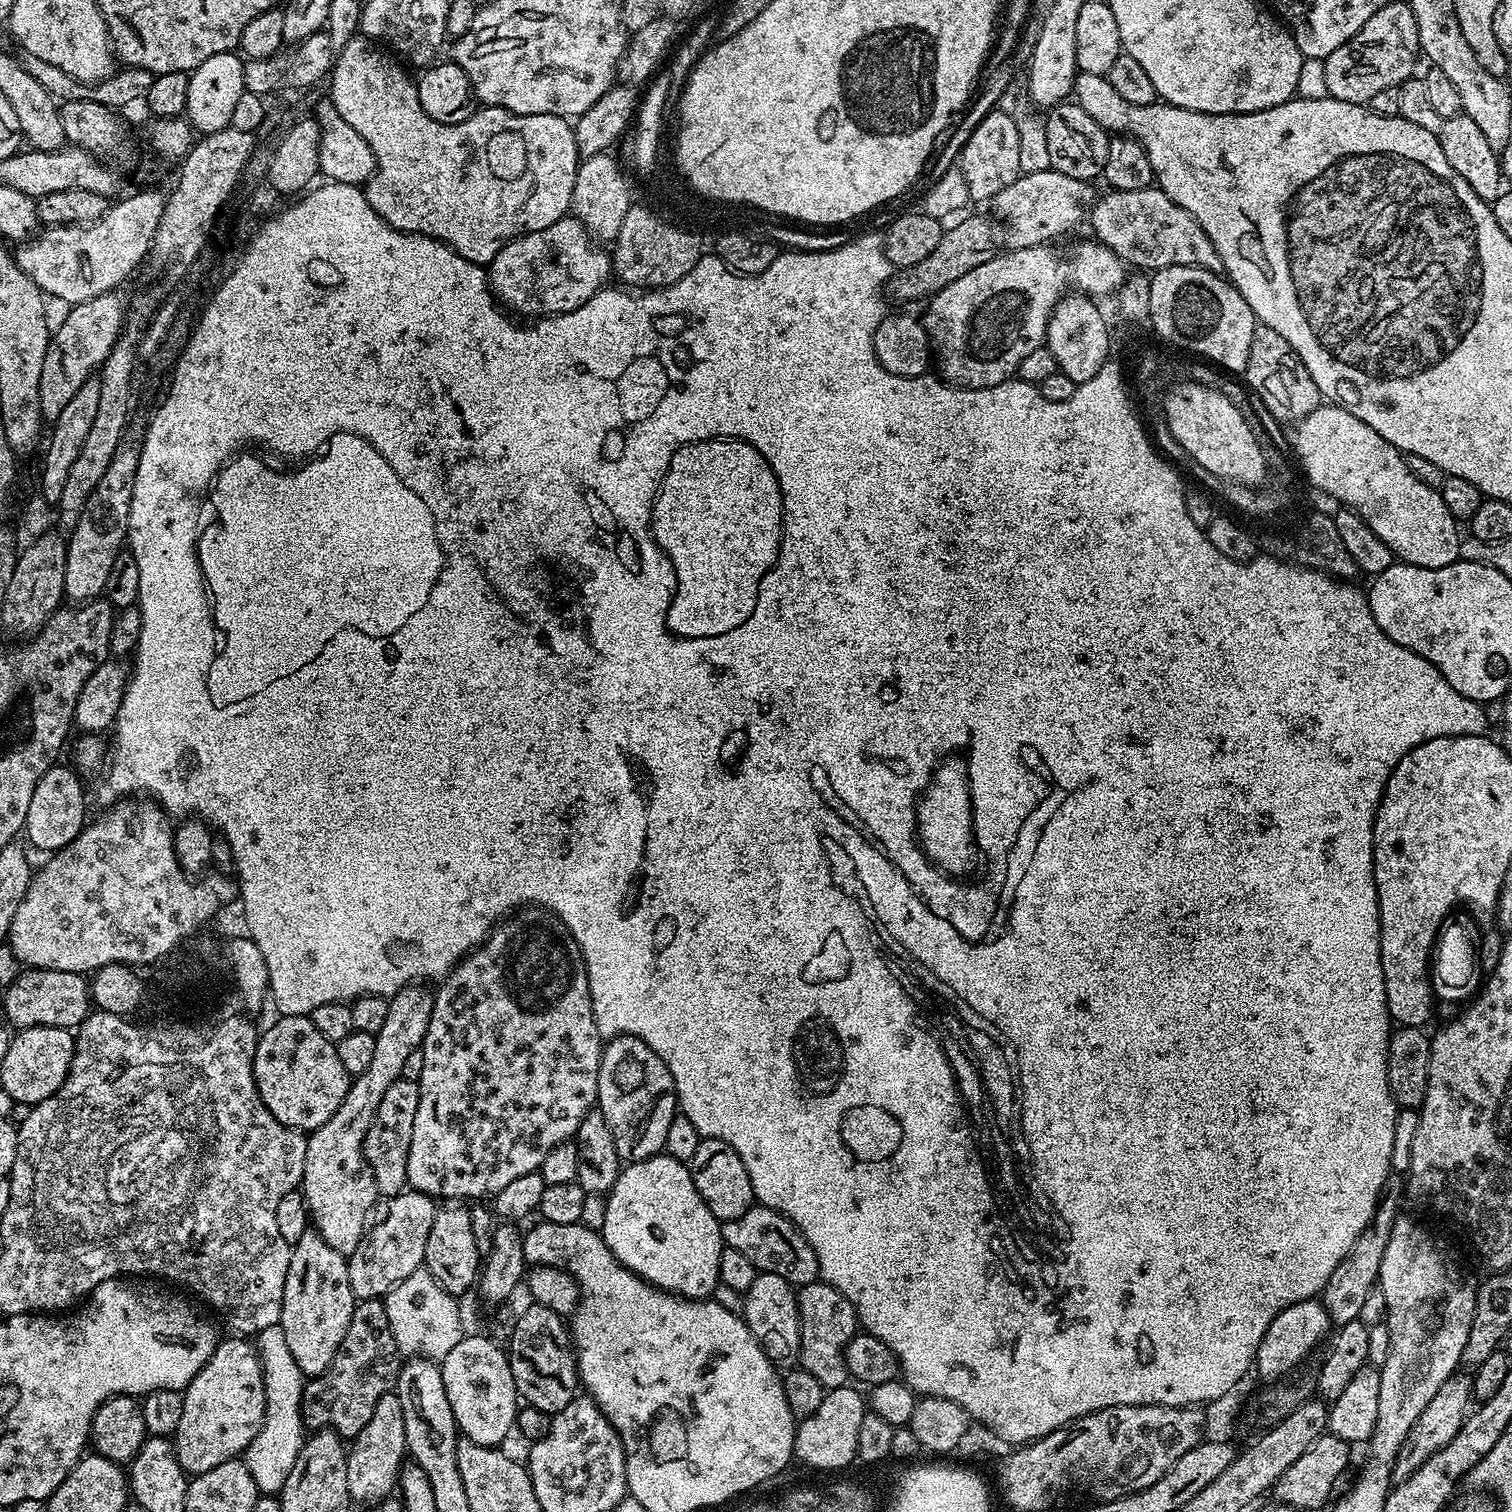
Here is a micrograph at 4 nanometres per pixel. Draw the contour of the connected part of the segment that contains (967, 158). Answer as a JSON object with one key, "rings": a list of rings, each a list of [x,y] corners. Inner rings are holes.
{"rings":[[[1003,110],[986,114],[982,122],[978,122],[974,134],[970,134],[966,146],[960,151],[958,167],[962,178],[966,178],[969,201],[990,202],[998,194],[998,190],[1006,190],[1006,186],[1010,186],[1010,182],[1014,182],[1022,172],[1020,128],[1016,125],[1015,118]]]}

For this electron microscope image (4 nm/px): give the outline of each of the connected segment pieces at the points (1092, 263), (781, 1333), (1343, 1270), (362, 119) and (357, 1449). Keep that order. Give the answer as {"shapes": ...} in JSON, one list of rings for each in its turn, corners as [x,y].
{"shapes":[[[[1087,239],[1082,241],[1073,250],[1072,257],[1069,260],[1063,260],[1058,253],[1051,252],[1051,247],[1048,246],[1013,248],[1011,250],[1001,251],[990,262],[982,262],[982,266],[974,266],[974,270],[970,270],[970,274],[962,274],[962,278],[957,278],[955,282],[950,282],[950,286],[938,290],[936,295],[927,301],[928,309],[925,310],[924,316],[922,315],[922,323],[928,335],[928,343],[934,353],[935,363],[940,363],[941,373],[939,372],[939,375],[947,383],[958,388],[989,388],[990,386],[998,386],[1002,382],[1013,379],[1016,376],[1016,371],[1022,362],[1022,358],[1028,357],[1033,350],[1038,350],[1044,344],[1044,335],[1046,334],[1046,326],[1050,322],[1050,314],[1061,296],[1069,291],[1068,284],[1073,284],[1076,287],[1073,289],[1077,293],[1087,294],[1093,298],[1101,298],[1100,296],[1111,297],[1126,279],[1126,265],[1124,261],[1116,257],[1114,250],[1110,250],[1106,245],[1097,242],[1095,239]]],[[[757,1272],[750,1290],[743,1293],[743,1318],[754,1338],[764,1348],[766,1358],[778,1370],[797,1367],[800,1359],[800,1319],[798,1318],[797,1289],[778,1274]]],[[[1389,1174],[1371,1222],[1366,1226],[1366,1230],[1362,1230],[1346,1258],[1338,1262],[1338,1270],[1334,1270],[1334,1274],[1330,1274],[1330,1278],[1325,1282],[1322,1303],[1333,1325],[1339,1326],[1351,1320],[1359,1320],[1365,1315],[1364,1307],[1367,1306],[1368,1300],[1370,1301],[1373,1289],[1377,1287],[1380,1279],[1380,1263],[1386,1254],[1386,1242],[1390,1242],[1390,1230],[1401,1211],[1400,1195],[1403,1197],[1405,1192],[1405,1181],[1401,1177],[1399,1180],[1396,1174]]],[[[357,34],[350,38],[350,42],[346,42],[346,46],[340,52],[335,53],[334,63],[330,69],[332,105],[336,107],[338,114],[342,114],[342,118],[346,118],[346,122],[350,122],[350,126],[354,126],[354,130],[358,130],[358,134],[362,134],[362,138],[366,138],[376,159],[376,173],[362,188],[362,195],[368,200],[368,205],[374,210],[374,214],[378,214],[390,228],[397,228],[400,232],[417,232],[420,236],[440,240],[443,244],[450,245],[462,258],[481,266],[491,265],[498,250],[505,248],[512,240],[517,240],[527,232],[546,230],[546,226],[554,226],[554,222],[569,215],[574,194],[574,178],[576,171],[580,169],[582,157],[574,142],[573,125],[565,117],[554,114],[514,114],[504,108],[484,106],[470,118],[466,118],[466,122],[457,124],[434,122],[434,118],[430,118],[430,114],[422,110],[422,102],[418,102],[416,80],[408,77],[403,67],[405,68],[405,65],[395,55],[385,51],[377,41],[369,40],[363,34]]],[[[395,1391],[382,1394],[374,1406],[374,1414],[370,1414],[370,1422],[362,1426],[357,1436],[351,1437],[350,1447],[347,1449],[348,1461],[346,1462],[346,1486],[348,1487],[348,1499],[360,1504],[379,1505],[389,1499],[397,1491],[397,1480],[400,1470],[406,1463],[406,1422],[402,1418],[402,1402],[397,1398]]]]}

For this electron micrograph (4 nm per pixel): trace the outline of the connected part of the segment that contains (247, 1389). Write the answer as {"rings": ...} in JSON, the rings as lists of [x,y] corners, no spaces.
{"rings":[[[248,1338],[221,1339],[216,1345],[214,1354],[194,1374],[188,1387],[183,1389],[182,1418],[176,1427],[174,1443],[178,1462],[185,1472],[192,1476],[201,1476],[206,1470],[214,1470],[214,1466],[222,1466],[222,1462],[243,1457],[247,1447],[254,1442],[255,1436],[263,1428],[263,1418],[266,1414],[266,1386],[263,1385],[263,1366],[257,1345]]]}

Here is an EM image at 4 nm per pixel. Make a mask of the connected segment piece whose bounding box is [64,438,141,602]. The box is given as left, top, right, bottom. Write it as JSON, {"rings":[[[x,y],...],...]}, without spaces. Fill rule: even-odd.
{"rings":[[[125,438],[120,443],[106,474],[102,474],[102,482],[98,482],[98,486],[94,486],[94,494],[86,498],[86,506],[78,518],[76,527],[71,529],[67,537],[64,594],[69,601],[87,602],[103,597],[106,578],[110,578],[114,558],[120,556],[128,539],[130,502],[140,461],[140,446],[139,439]]]}

